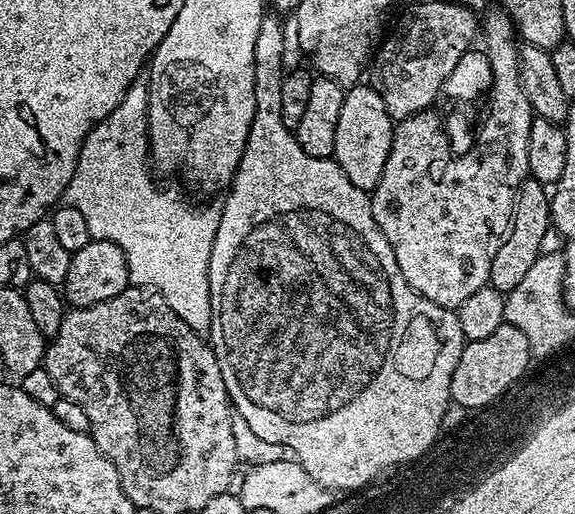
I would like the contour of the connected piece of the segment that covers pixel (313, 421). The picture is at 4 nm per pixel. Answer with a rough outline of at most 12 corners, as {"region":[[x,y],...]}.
{"region":[[280,119],[212,243],[231,406],[326,489],[444,429],[467,340]]}

